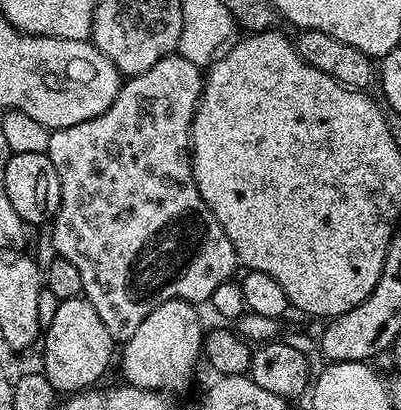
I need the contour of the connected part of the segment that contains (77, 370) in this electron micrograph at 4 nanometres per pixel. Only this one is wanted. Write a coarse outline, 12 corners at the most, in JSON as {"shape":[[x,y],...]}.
{"shape":[[86,298],[60,300],[43,332],[57,393],[95,388],[114,340]]}

